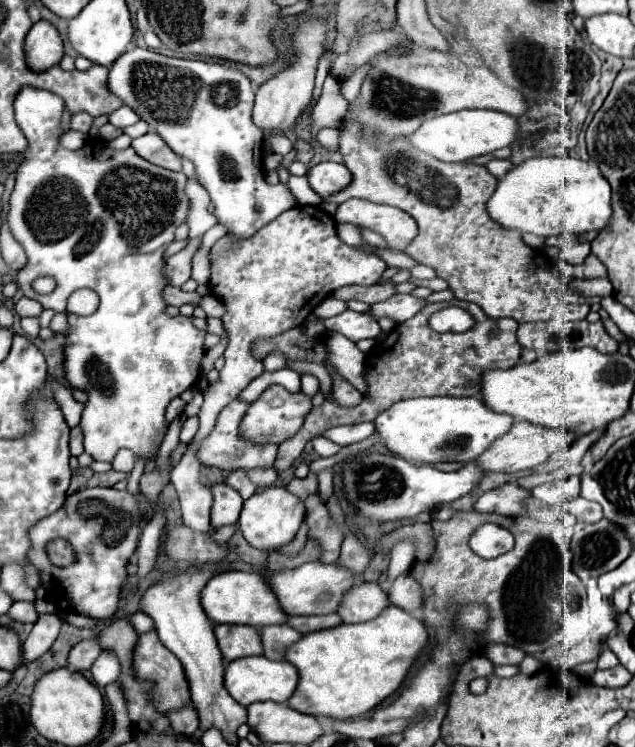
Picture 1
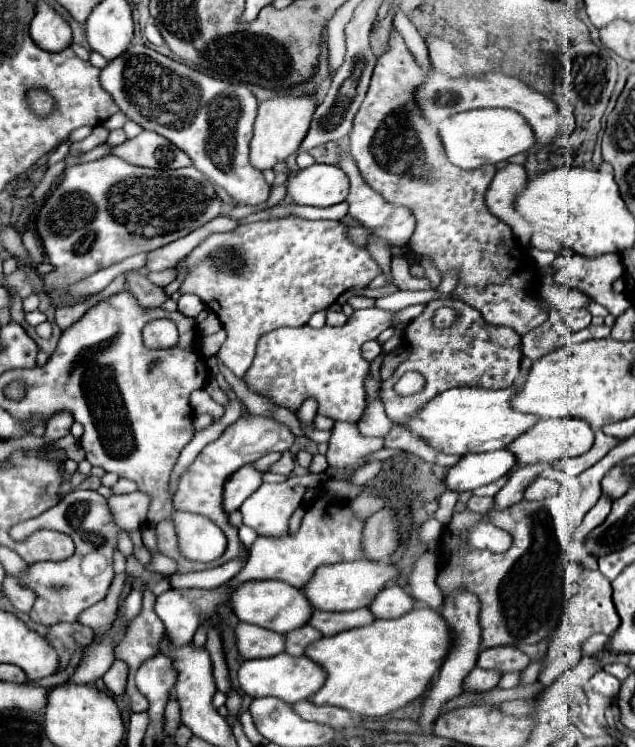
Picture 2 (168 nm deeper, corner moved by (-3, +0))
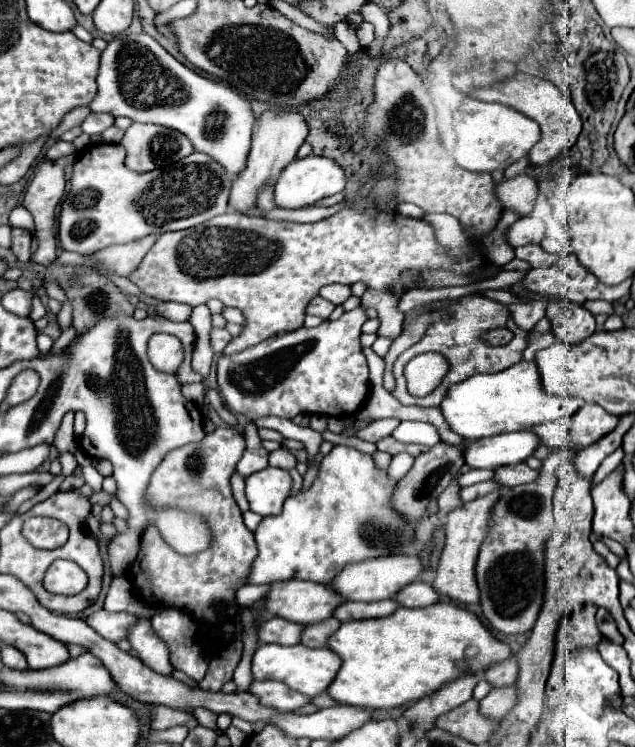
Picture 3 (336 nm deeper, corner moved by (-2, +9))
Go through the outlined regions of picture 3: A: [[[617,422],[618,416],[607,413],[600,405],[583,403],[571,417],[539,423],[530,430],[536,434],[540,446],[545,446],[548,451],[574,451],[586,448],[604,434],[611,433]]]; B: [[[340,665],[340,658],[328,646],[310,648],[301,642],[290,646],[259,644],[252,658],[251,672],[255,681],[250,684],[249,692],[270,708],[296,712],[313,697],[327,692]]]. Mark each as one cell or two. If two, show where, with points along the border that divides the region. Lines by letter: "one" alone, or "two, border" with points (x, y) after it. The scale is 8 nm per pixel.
A: one
B: two, border (255, 680), (280, 680), (311, 698)

